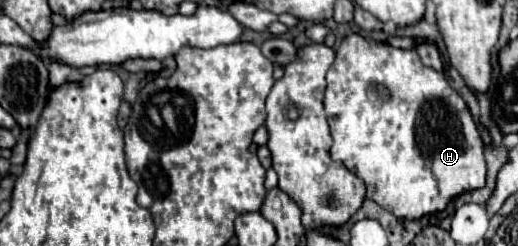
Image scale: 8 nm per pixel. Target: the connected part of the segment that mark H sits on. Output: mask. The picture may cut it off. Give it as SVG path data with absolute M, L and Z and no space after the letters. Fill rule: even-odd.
M359 34L347 36L337 48L335 62L327 72L323 100L333 136L331 158L343 162L349 172L365 182L367 198L395 216L409 220L421 218L423 214L445 210L453 196L485 186L483 142L467 104L449 88L445 74L425 66L415 50L365 40Z

